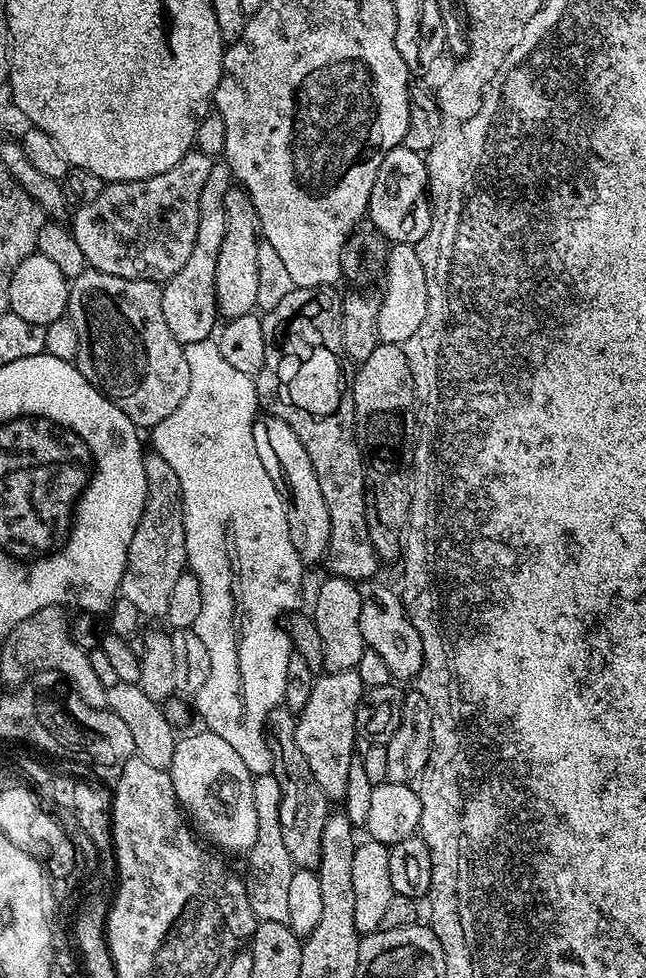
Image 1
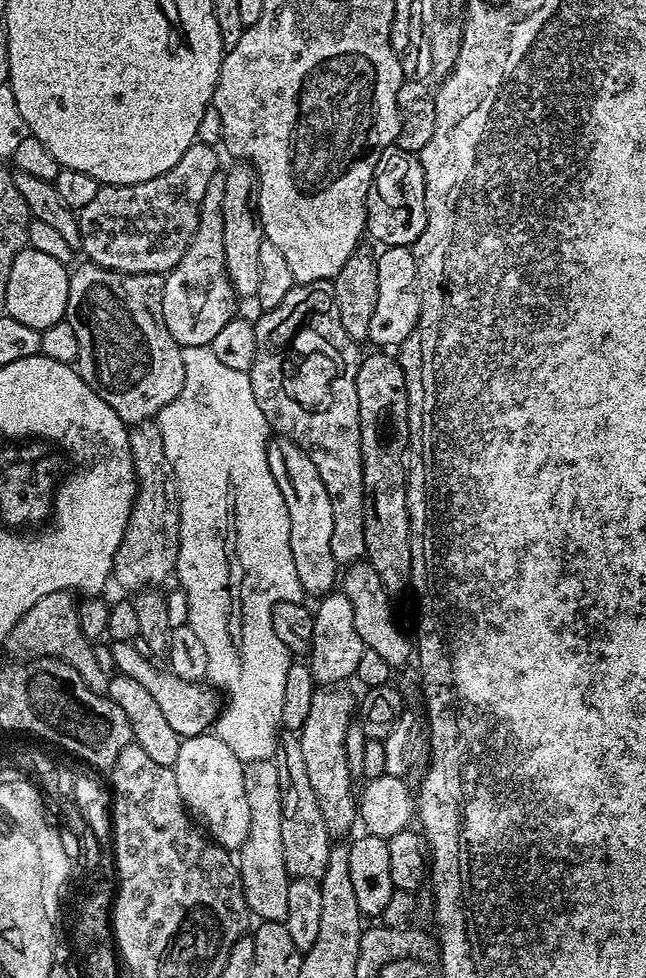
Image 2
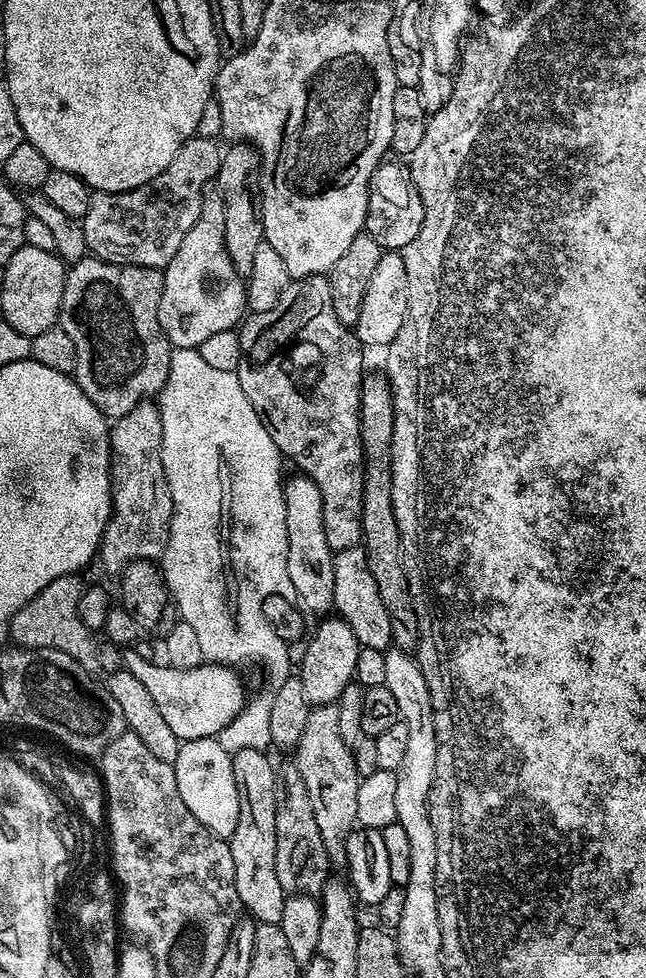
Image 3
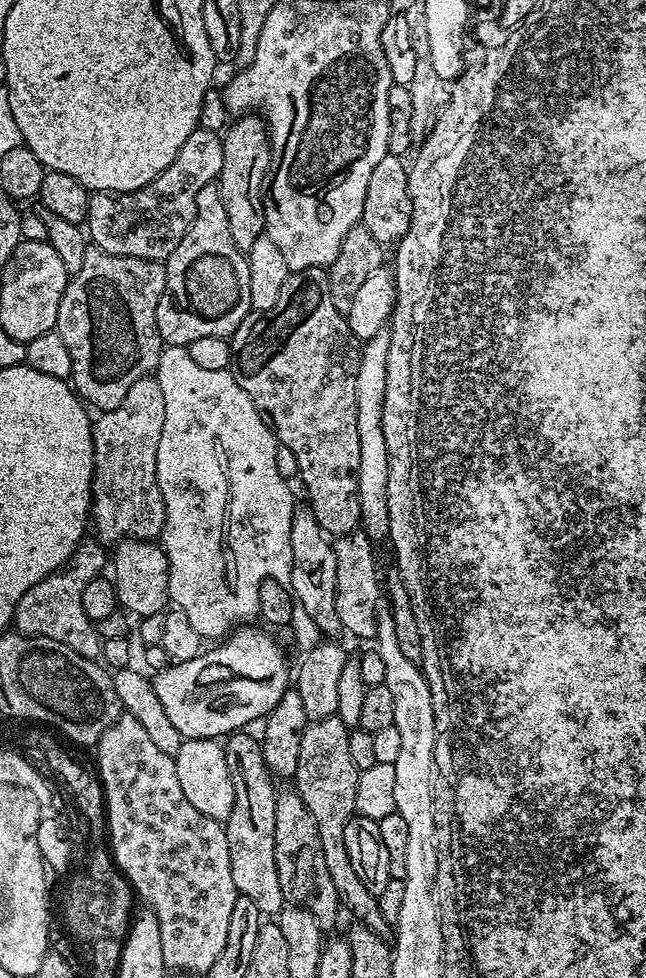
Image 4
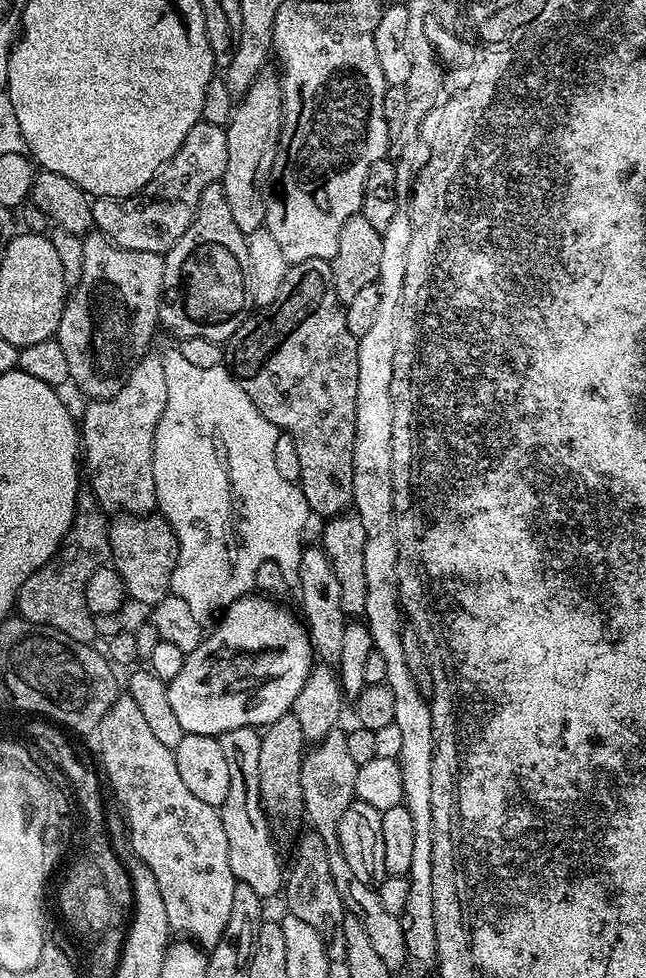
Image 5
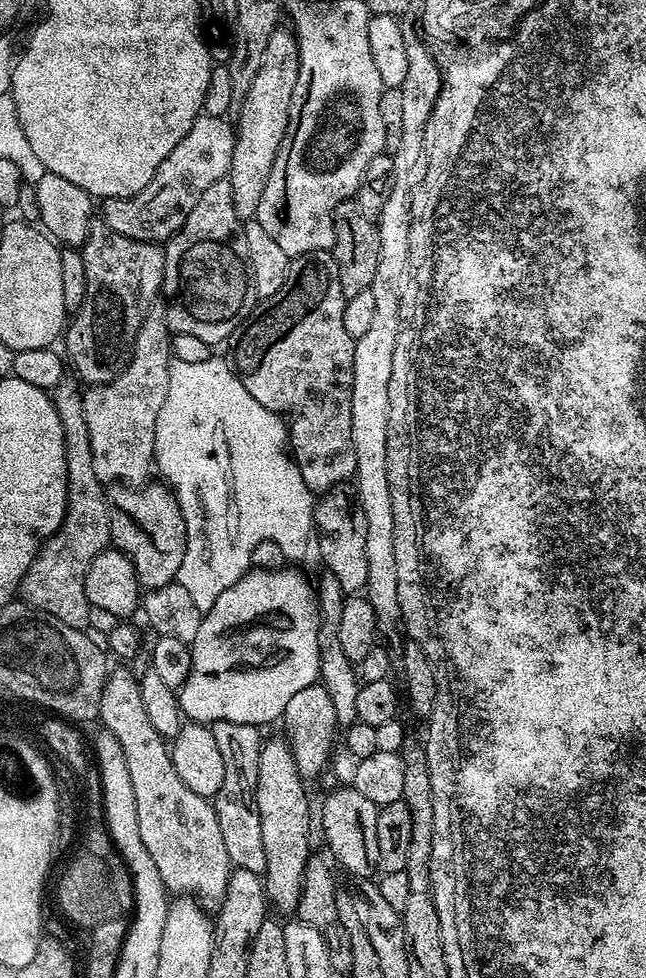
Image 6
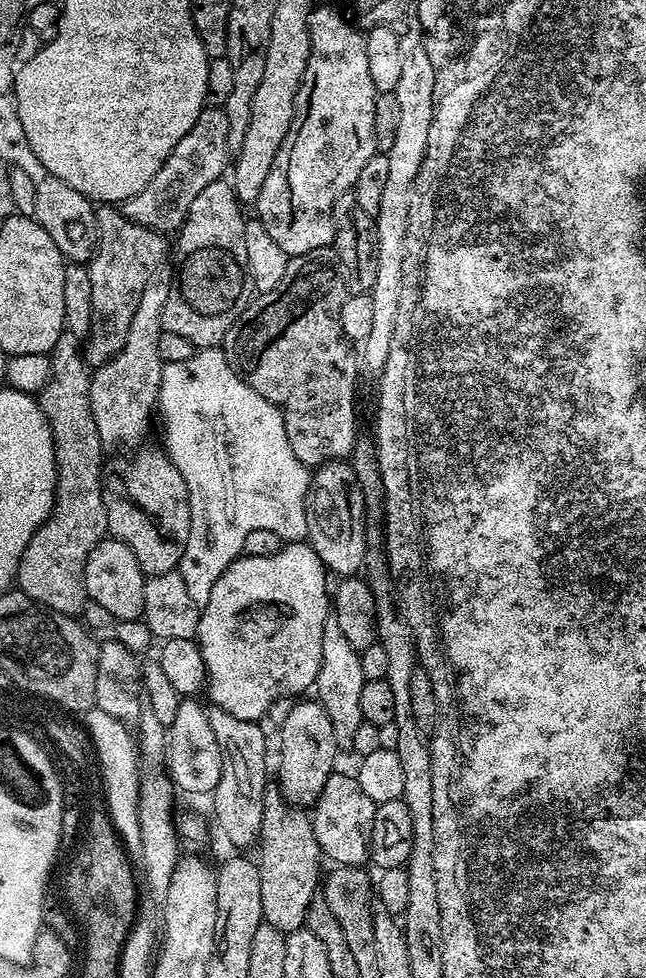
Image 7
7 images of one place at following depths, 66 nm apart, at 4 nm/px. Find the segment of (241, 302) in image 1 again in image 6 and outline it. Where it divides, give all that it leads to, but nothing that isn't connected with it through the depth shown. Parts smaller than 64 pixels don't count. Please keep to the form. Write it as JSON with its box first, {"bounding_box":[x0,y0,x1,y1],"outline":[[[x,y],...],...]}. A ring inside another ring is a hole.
{"bounding_box":[227,26,300,222],"outline":[[[277,26],[270,34],[270,43],[266,46],[266,58],[262,58],[262,67],[258,78],[254,78],[246,98],[239,101],[240,118],[236,118],[236,141],[234,154],[230,158],[230,170],[227,179],[230,182],[230,194],[234,194],[234,210],[241,220],[247,222],[256,215],[258,202],[262,202],[262,190],[270,182],[270,170],[280,153],[282,142],[290,122],[290,102],[294,98],[294,82],[298,80],[300,65],[300,41],[295,31]]]}

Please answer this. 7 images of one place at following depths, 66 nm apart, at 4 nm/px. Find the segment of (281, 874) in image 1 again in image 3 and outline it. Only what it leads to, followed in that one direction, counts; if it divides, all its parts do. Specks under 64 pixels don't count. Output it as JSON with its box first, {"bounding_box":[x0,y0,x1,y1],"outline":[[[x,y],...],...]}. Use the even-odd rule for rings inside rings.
{"bounding_box":[228,750,286,924],"outline":[[[238,750],[232,753],[234,782],[238,782],[238,826],[228,841],[230,854],[234,858],[234,882],[238,886],[241,909],[251,919],[261,924],[279,924],[286,894],[282,882],[278,882],[278,870],[274,866],[276,857],[276,794],[278,791],[278,768],[268,757],[267,751]]]}

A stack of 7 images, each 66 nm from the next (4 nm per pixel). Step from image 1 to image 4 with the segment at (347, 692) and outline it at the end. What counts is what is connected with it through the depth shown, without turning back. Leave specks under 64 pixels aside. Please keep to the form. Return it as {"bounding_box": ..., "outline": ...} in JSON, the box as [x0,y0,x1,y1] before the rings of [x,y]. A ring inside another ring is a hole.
{"bounding_box":[294,715,390,938],"outline":[[[337,715],[309,723],[308,729],[302,734],[302,750],[298,750],[294,788],[299,792],[302,802],[306,802],[306,810],[310,810],[318,826],[322,854],[326,857],[326,867],[338,890],[341,905],[347,911],[349,908],[356,915],[357,921],[363,922],[374,934],[384,938],[387,932],[389,935],[390,925],[386,918],[382,918],[380,901],[374,894],[370,894],[370,890],[366,890],[366,886],[362,886],[362,878],[358,878],[350,862],[350,854],[346,854],[346,822],[357,815],[356,787],[360,777],[350,758],[349,731]]]}

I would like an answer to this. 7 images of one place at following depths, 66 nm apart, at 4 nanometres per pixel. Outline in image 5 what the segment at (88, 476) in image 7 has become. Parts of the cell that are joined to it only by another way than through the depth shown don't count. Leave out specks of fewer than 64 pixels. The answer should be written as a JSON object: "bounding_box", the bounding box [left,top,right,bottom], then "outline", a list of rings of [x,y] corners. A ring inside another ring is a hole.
{"bounding_box":[15,491,112,644],"outline":[[[81,491],[80,497],[76,500],[76,513],[72,519],[72,528],[64,537],[64,543],[43,566],[30,574],[30,578],[26,578],[26,582],[22,582],[22,590],[18,590],[15,611],[23,620],[58,630],[66,634],[66,638],[74,638],[74,642],[92,644],[97,639],[94,616],[86,606],[86,582],[90,582],[90,574],[94,574],[94,570],[105,567],[112,559],[108,537],[109,523],[109,517],[97,502],[92,491]]]}

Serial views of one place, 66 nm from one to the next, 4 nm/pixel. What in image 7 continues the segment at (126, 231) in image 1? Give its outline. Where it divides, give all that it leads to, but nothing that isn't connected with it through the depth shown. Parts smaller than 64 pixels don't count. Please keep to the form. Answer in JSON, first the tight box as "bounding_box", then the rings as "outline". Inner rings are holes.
{"bounding_box":[123,108,230,233],"outline":[[[203,108],[198,114],[198,122],[194,122],[194,126],[190,126],[188,133],[182,137],[182,142],[170,150],[170,158],[166,158],[162,170],[158,170],[158,174],[154,174],[154,178],[150,178],[150,182],[138,190],[138,194],[123,201],[124,216],[130,218],[130,222],[155,232],[179,233],[194,198],[198,198],[198,194],[202,194],[210,182],[221,179],[229,171],[229,138],[230,122],[226,122],[223,108]]]}

